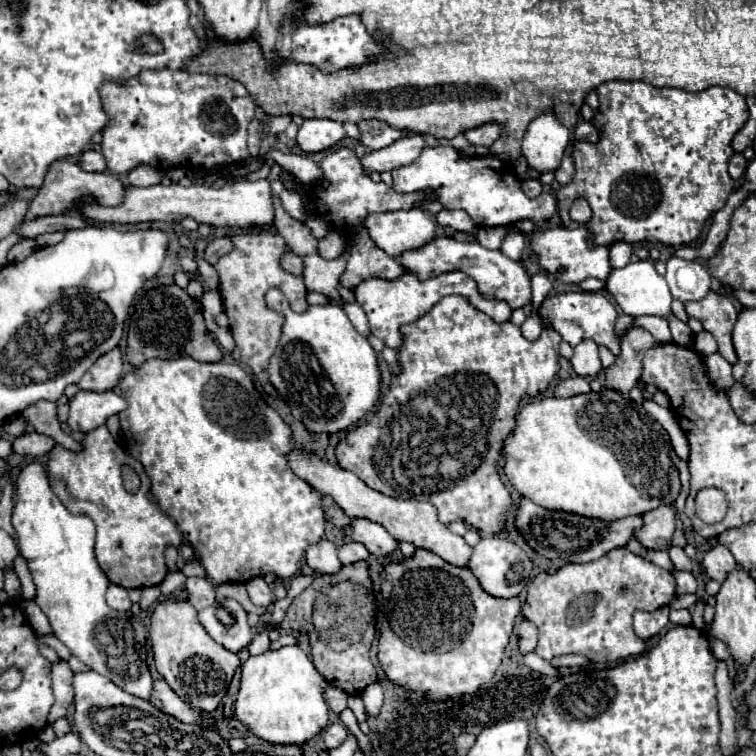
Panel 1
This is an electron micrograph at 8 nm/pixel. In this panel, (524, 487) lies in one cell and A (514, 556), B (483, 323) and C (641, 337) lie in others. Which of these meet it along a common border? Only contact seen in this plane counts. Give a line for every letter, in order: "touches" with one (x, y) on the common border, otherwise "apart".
A: apart
B: touches (511, 431)
C: touches (617, 391)

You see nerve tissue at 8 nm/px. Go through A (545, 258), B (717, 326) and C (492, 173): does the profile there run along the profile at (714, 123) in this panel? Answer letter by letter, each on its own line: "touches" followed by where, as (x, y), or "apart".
A: touches (587, 239)
B: apart
C: touches (556, 205)

